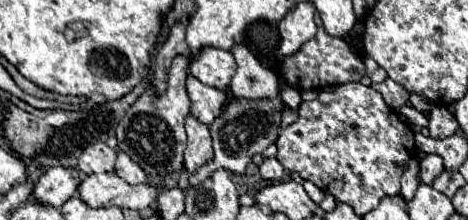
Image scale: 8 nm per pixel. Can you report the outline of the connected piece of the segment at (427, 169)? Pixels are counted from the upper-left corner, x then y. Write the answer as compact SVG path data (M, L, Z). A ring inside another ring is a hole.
M425 155L421 161L421 181L431 185L431 181L443 171L443 159L439 155Z

